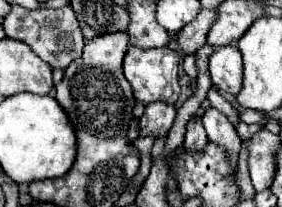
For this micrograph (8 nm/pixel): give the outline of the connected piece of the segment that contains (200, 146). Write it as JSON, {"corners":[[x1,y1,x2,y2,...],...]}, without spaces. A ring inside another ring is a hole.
{"corners":[[192,118,186,126,186,138,184,138,184,150,188,152,204,152,208,144,208,138,204,134,204,128,202,128,202,122,198,118]]}

